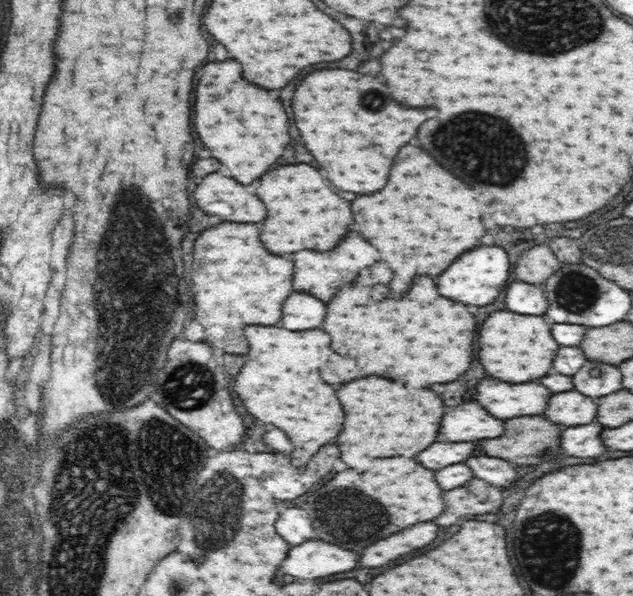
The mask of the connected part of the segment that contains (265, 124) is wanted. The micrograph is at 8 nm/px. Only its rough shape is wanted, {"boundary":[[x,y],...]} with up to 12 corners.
{"boundary":[[208,63],[196,131],[242,185],[290,143],[278,99]]}

